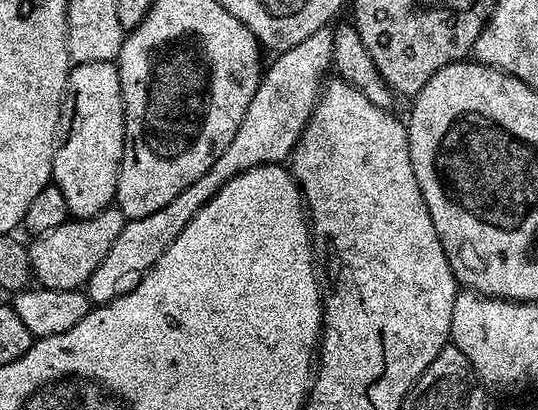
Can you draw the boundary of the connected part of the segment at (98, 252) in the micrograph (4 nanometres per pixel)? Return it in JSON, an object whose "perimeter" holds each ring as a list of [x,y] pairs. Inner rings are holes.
{"perimeter":[[[113,204],[94,216],[63,222],[58,228],[33,237],[27,243],[33,279],[45,290],[81,289],[90,280],[94,268],[106,260],[106,252],[118,240],[125,221],[120,207]]]}

